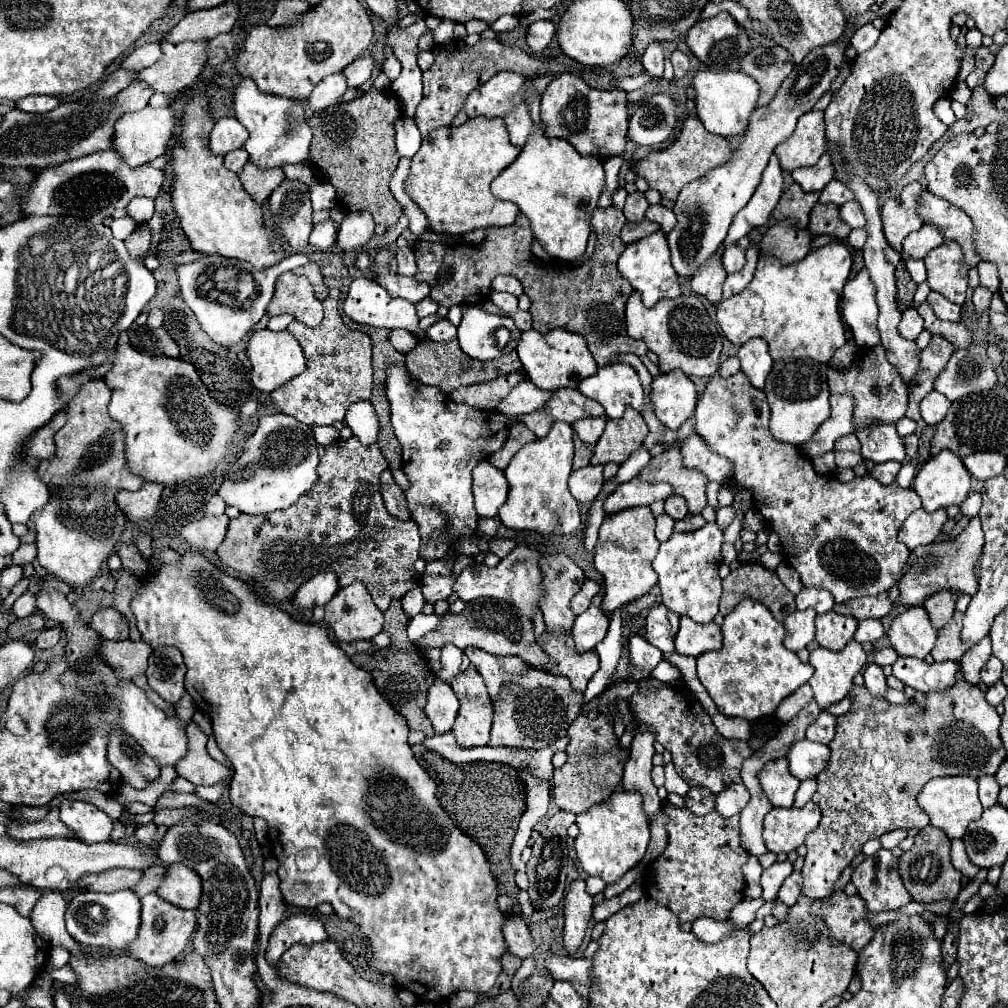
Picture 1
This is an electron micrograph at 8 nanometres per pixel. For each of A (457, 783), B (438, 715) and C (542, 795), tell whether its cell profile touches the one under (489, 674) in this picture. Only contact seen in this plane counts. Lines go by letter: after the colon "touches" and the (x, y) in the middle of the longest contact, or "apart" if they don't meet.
A: apart
B: apart
C: apart

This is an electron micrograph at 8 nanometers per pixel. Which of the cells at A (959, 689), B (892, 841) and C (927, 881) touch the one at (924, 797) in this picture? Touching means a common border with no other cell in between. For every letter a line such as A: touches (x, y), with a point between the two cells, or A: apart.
A: touches (930, 780)
B: apart
C: touches (941, 830)

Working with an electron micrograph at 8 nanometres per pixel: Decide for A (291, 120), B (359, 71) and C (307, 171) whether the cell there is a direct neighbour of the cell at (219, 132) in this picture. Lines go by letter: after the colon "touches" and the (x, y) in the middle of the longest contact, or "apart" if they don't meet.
A: touches (245, 127)
B: apart
C: apart

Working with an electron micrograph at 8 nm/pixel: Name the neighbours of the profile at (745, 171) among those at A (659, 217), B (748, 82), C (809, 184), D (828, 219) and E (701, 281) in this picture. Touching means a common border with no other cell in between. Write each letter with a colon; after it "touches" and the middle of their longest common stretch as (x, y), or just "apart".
A: touches (675, 219)
B: touches (748, 121)
C: apart
D: apart
E: touches (702, 265)

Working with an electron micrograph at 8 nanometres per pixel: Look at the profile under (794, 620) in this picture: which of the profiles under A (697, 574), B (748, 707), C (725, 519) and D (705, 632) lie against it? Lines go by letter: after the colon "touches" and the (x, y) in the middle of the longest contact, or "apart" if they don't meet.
A: apart
B: touches (783, 639)
C: apart
D: apart

